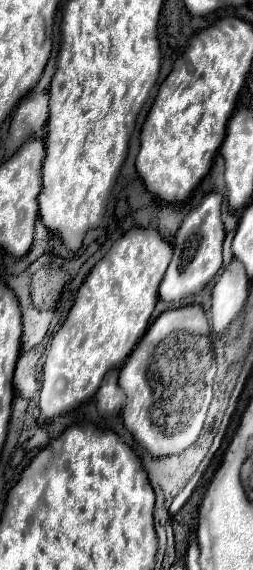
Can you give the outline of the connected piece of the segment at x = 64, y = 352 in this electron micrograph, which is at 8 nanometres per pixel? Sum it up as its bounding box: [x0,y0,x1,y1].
[40,227,172,417]

